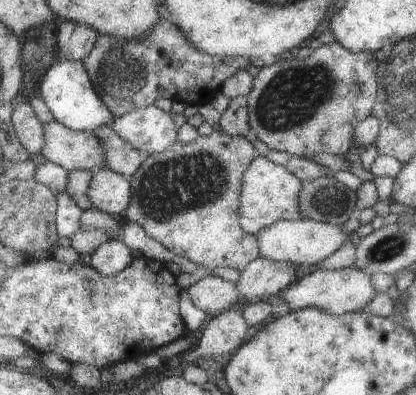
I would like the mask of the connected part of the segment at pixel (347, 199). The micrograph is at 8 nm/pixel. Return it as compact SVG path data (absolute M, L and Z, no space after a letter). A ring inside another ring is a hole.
M323 176L313 180L303 181L303 189L300 193L300 207L304 217L318 222L330 223L341 226L347 223L357 213L357 191L351 191L347 185L333 177Z

